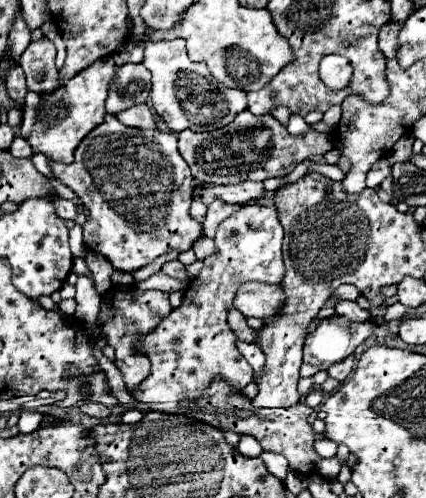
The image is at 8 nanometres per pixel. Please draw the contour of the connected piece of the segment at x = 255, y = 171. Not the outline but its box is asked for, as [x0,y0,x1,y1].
[178,109,334,185]

